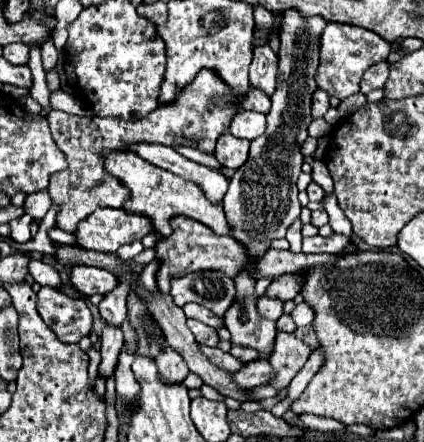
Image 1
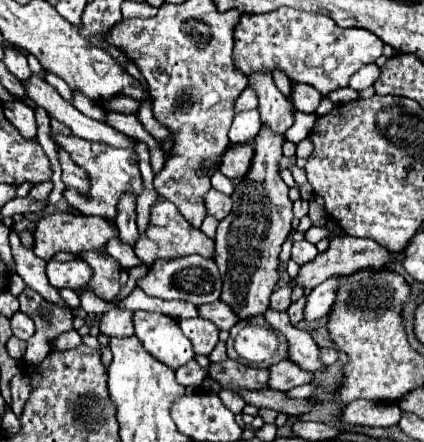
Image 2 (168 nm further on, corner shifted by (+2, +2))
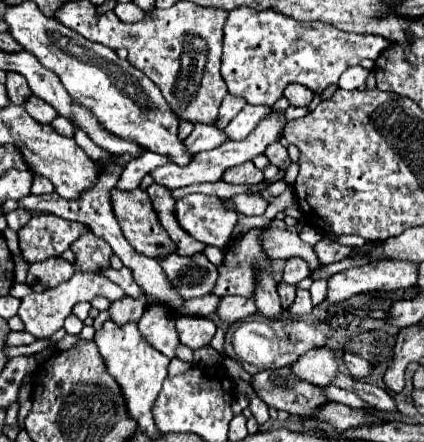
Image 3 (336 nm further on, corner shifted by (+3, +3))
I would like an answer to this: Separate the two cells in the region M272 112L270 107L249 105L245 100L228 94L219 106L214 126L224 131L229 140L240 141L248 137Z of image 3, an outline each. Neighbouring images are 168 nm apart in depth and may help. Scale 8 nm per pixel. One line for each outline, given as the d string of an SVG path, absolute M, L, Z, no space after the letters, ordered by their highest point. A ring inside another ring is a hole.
M231 94L225 95L225 98L221 102L221 106L219 106L214 126L221 130L225 129L229 122L231 122L231 119L233 119L235 115L238 115L246 105L248 104L241 98L234 97L234 95Z
M248 104L222 131L229 140L240 141L248 137L272 112L270 107Z

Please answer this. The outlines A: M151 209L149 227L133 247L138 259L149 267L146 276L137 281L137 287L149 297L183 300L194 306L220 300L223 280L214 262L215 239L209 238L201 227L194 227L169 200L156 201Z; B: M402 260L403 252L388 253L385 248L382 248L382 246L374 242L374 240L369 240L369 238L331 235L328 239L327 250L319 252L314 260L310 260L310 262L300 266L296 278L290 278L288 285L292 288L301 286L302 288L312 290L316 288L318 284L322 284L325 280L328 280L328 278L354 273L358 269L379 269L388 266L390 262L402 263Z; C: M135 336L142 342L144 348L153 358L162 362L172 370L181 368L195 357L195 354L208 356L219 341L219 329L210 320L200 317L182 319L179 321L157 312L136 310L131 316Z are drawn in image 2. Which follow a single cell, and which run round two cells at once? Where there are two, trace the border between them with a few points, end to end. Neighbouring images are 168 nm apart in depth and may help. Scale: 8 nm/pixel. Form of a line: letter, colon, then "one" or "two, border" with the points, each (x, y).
A: two, border (213, 260), (199, 254), (190, 254), (174, 259), (158, 259), (149, 267)
B: one
C: two, border (179, 321), (178, 326), (190, 342), (195, 353)

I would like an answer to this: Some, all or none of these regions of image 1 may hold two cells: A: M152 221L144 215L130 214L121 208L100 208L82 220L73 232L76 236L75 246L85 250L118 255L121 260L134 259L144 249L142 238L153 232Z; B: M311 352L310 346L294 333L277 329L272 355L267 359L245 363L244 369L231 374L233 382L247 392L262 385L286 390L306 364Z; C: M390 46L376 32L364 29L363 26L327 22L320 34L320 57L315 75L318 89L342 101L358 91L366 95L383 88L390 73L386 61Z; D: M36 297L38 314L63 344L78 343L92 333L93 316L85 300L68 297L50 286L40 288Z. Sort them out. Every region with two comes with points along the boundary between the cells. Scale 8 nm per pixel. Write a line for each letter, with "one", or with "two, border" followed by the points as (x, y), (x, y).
A: two, border (140, 241), (135, 240), (124, 243), (115, 254)
B: two, border (266, 359), (269, 361), (274, 373), (270, 381), (271, 384)
C: two, border (385, 61), (382, 60), (374, 63), (361, 76), (358, 85), (359, 90)
D: one

